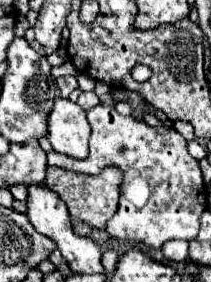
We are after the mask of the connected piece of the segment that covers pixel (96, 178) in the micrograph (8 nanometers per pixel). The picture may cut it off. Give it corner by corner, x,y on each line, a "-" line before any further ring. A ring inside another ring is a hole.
47,167
45,185
49,189
55,189
55,193
67,203
71,217
81,219
83,223
91,225
93,229
105,229
105,223
115,215
117,201
119,201
119,185
121,185
121,171
117,167
105,167
97,175
79,175
69,173
61,167

